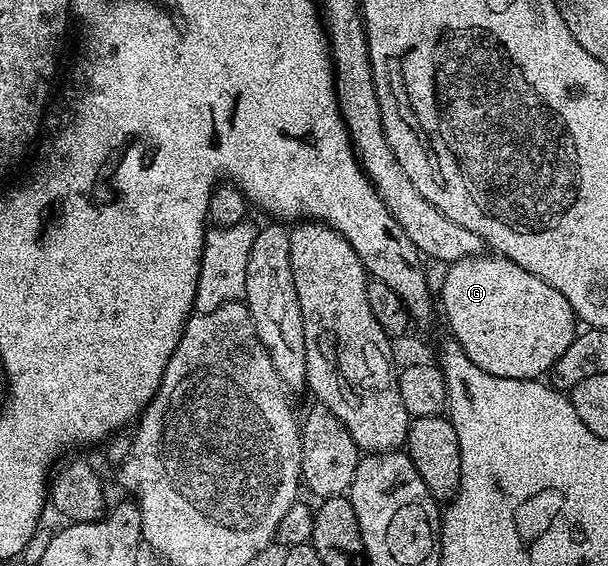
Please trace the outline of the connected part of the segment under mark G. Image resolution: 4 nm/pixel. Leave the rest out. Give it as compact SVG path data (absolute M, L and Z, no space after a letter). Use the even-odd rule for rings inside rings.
M491 252L450 263L443 275L441 293L450 337L489 376L538 379L573 344L577 333L573 308L553 284Z

